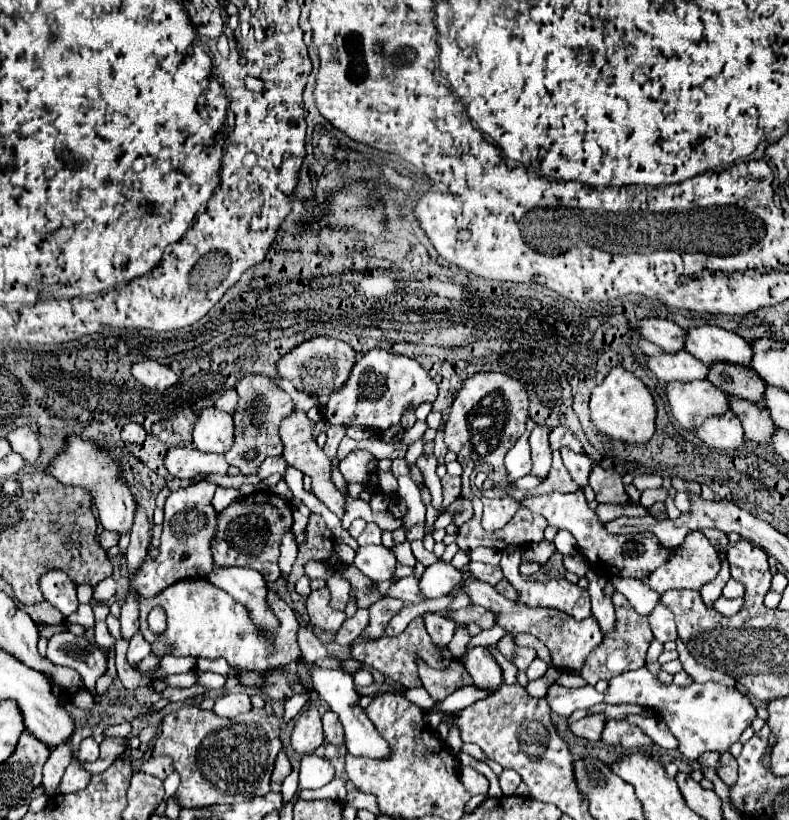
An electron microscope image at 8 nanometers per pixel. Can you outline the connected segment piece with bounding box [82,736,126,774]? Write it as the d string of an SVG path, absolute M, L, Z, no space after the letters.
M105 736L100 746L100 755L96 762L88 762L88 764L82 764L90 774L96 774L96 772L104 772L124 750L126 750L126 738L110 738Z

